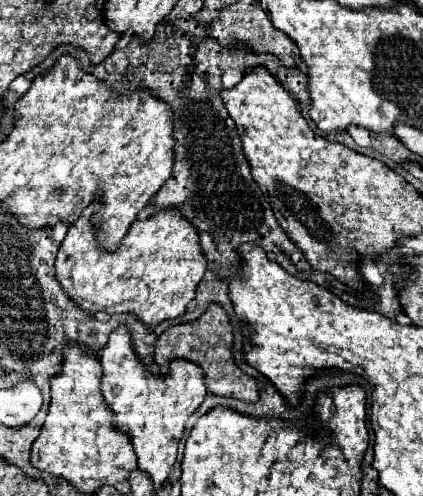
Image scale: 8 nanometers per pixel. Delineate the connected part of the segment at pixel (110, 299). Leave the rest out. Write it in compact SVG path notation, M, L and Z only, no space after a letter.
M91 202L69 226L61 242L55 274L63 290L83 310L95 312L133 312L147 326L155 328L167 318L177 318L185 312L195 296L195 288L207 270L207 258L201 252L197 228L177 208L161 208L145 220L137 220L125 242L115 250L105 250L95 240L93 214L103 208L103 202Z

